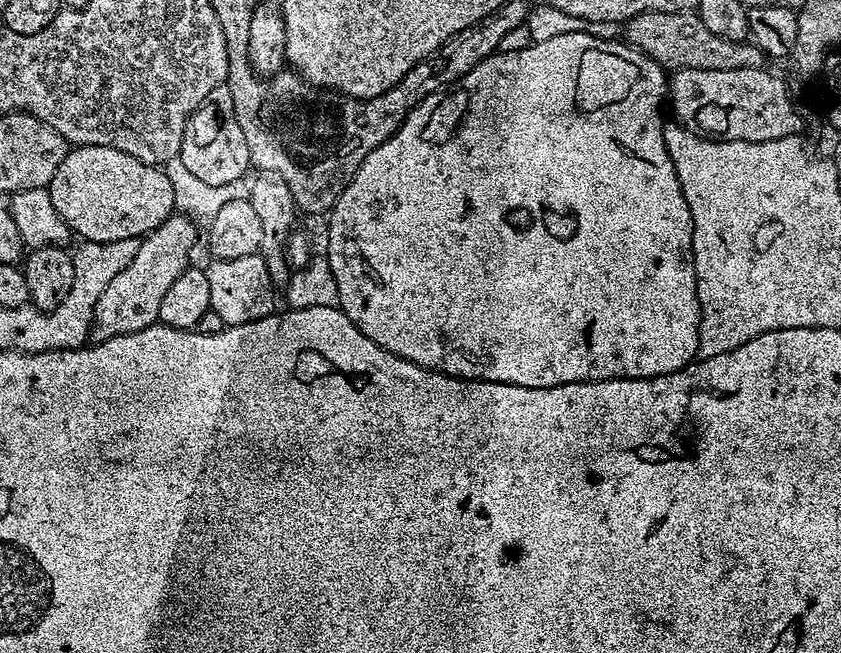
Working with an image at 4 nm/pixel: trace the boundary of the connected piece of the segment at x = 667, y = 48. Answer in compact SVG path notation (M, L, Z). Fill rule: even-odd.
M695 11L686 12L643 12L633 16L622 28L622 36L627 43L642 54L654 58L665 70L738 70L758 68L766 57L755 44L739 40L730 42L710 34Z

